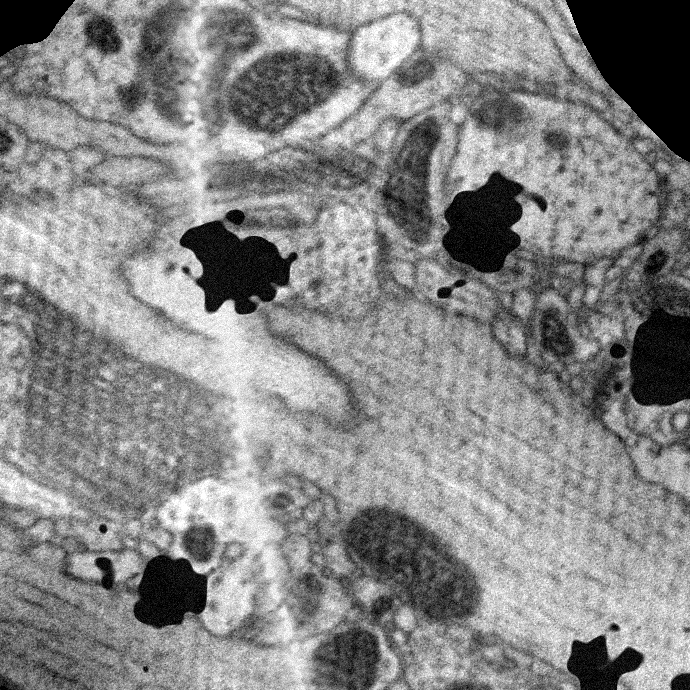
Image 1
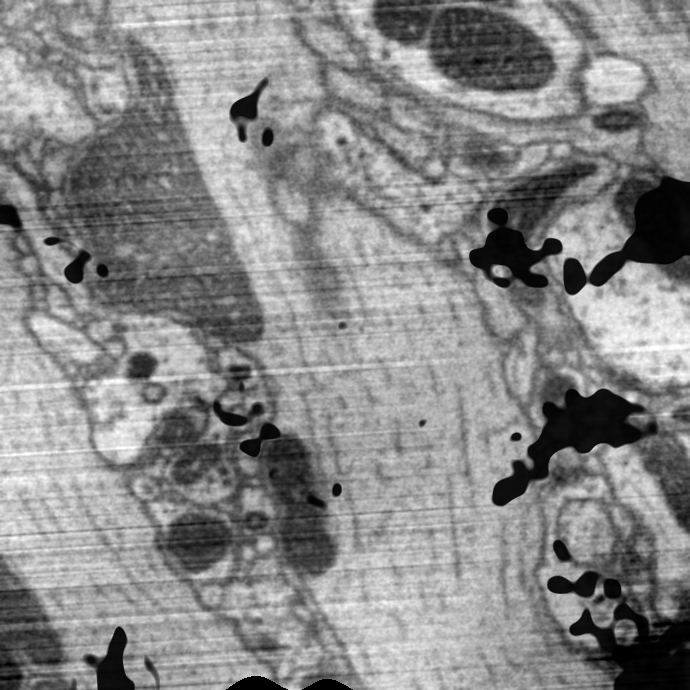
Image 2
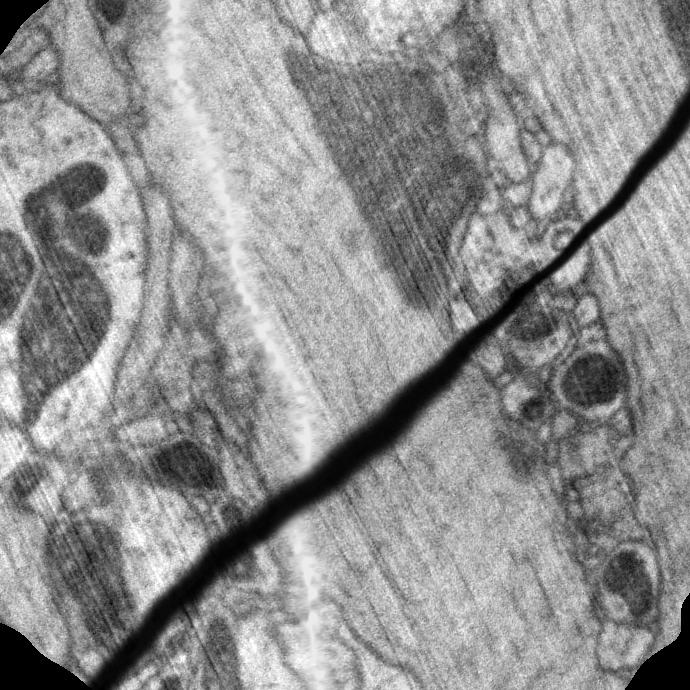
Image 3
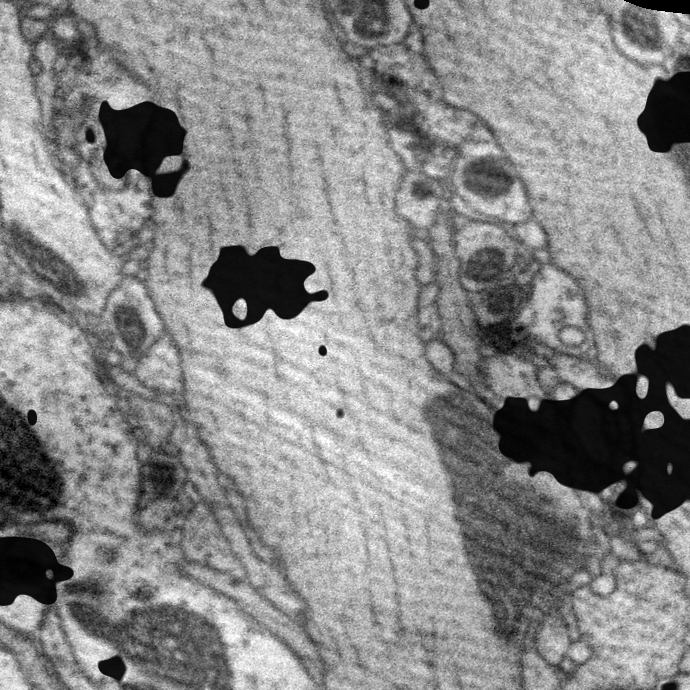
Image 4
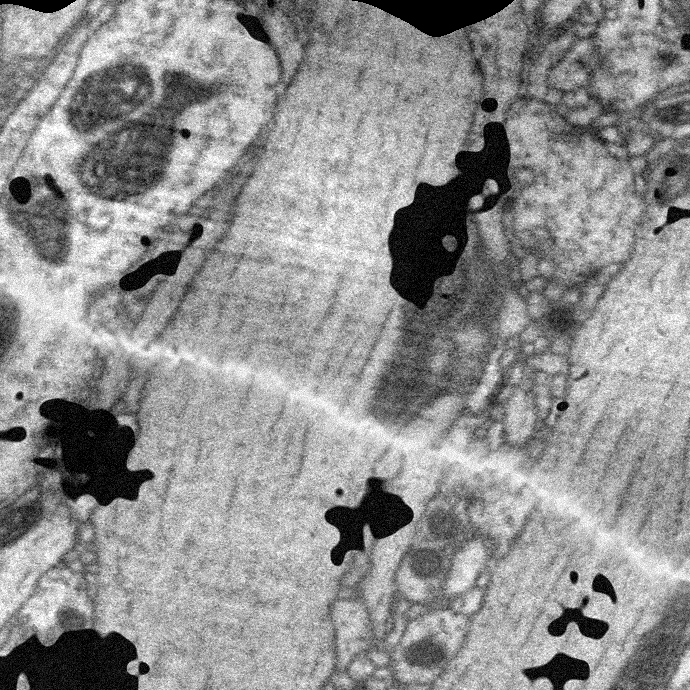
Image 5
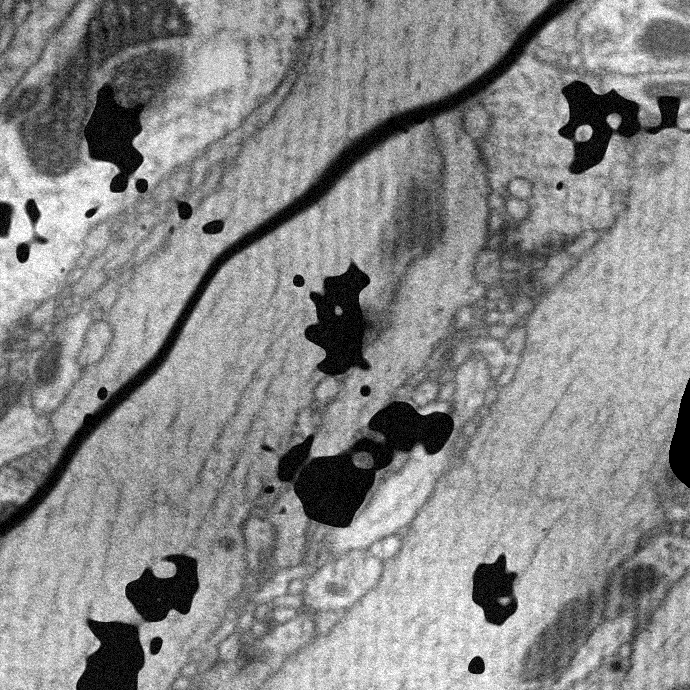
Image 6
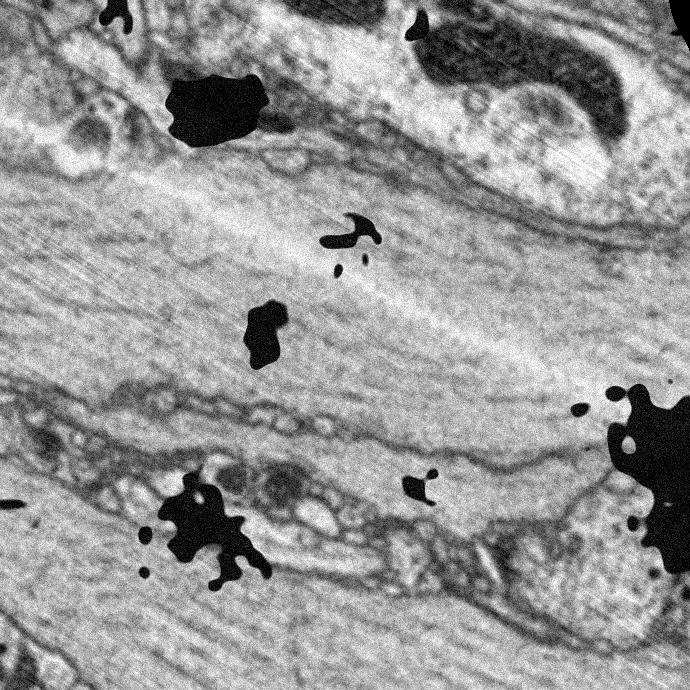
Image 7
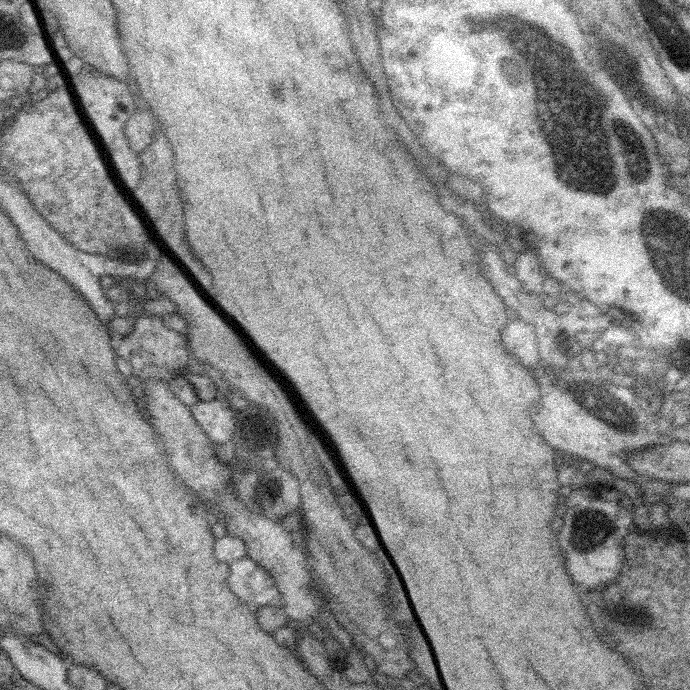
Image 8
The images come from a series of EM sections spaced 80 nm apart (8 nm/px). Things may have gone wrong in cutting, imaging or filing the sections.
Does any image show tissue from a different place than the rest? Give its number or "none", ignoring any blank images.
none

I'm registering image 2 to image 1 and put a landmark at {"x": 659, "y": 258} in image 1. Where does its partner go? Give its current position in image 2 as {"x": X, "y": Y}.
{"x": 683, "y": 415}

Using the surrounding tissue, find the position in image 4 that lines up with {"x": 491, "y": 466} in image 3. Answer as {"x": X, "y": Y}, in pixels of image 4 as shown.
{"x": 360, "y": 180}

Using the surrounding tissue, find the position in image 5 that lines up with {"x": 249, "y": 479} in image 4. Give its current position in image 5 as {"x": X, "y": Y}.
{"x": 188, "y": 334}

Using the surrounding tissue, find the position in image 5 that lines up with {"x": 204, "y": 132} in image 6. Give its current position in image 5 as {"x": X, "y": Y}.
{"x": 188, "y": 194}

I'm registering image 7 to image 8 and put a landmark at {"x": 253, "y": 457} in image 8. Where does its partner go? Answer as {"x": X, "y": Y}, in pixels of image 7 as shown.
{"x": 266, "y": 487}

